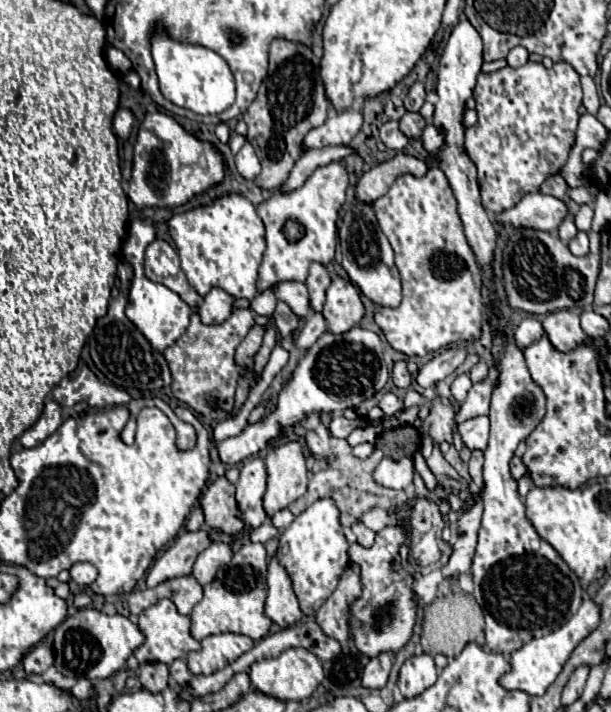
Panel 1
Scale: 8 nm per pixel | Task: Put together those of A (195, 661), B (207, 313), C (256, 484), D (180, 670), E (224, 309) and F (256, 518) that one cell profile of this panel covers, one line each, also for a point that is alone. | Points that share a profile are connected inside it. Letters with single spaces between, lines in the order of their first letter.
A
B E
C F
D

